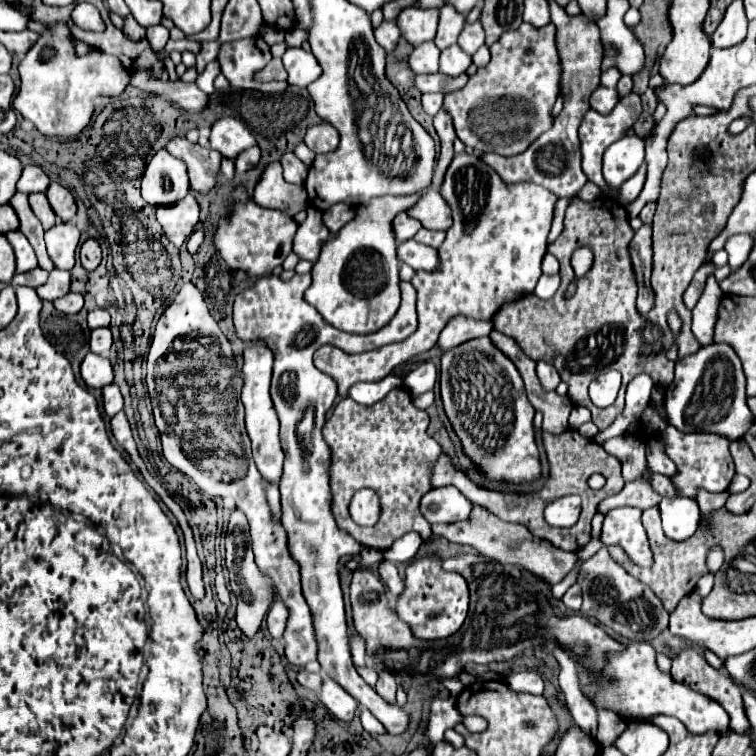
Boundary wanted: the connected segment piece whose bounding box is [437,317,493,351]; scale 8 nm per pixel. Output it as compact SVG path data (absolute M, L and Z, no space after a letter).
M453 317L453 321L449 321L449 325L441 331L437 345L441 351L451 351L469 339L489 335L491 329L491 321L469 321L465 317Z

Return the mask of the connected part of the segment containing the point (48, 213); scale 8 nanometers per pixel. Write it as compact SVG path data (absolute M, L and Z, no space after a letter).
M31 193L29 195L29 205L31 205L33 213L43 223L45 229L51 229L55 225L55 213L53 213L53 209L51 209L45 193Z

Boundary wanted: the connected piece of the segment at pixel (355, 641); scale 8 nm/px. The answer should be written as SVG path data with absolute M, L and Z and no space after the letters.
M351 637L350 639L350 650L352 655L353 663L356 666L364 667L365 661L365 643L361 638Z

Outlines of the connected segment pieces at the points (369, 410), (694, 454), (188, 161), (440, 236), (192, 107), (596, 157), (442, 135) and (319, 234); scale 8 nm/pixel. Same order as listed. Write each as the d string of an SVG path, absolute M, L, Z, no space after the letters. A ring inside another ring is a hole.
M401 387L369 407L343 399L325 421L321 433L331 449L331 513L337 527L357 543L387 551L407 531L417 531L423 539L431 537L431 527L419 511L419 499L431 489L431 471L439 461L441 445L427 435L427 425L427 411L413 407L409 391ZM359 489L373 489L379 495L381 515L373 527L361 527L349 517L349 501Z
M667 425L663 439L665 439L665 453L679 469L673 481L683 497L695 497L697 487L703 487L709 493L719 493L729 487L729 481L735 475L735 467L727 449L729 441L725 437L709 435L709 433L681 433L679 429Z
M173 137L165 149L181 159L187 165L187 175L189 175L189 185L191 189L205 193L213 189L215 185L215 175L219 173L219 163L221 163L221 153L209 147L201 147L197 143L187 141L185 137Z
M419 229L417 235L413 237L415 241L423 243L423 245L429 245L429 247L439 247L445 239L445 231L431 231L431 229Z
M137 71L129 77L129 85L145 91L145 93L153 93L159 95L163 99L169 99L173 103L177 103L181 109L187 111L201 111L207 105L207 93L203 93L195 83L185 83L183 79L159 79L153 77L149 71Z
M627 95L625 99L619 101L619 105L609 113L609 115L601 115L593 109L589 109L583 117L583 123L579 127L579 139L581 139L581 155L583 155L583 171L589 177L589 181L593 181L595 185L599 185L605 193L609 193L603 175L601 175L601 157L605 153L605 149L615 143L617 139L621 139L625 135L625 129L633 127L635 121L641 115L641 99L639 95Z
M439 111L433 117L433 125L435 125L435 131L439 135L439 143L441 143L439 161L437 161L437 169L435 169L435 175L433 175L433 187L439 189L441 177L445 175L445 169L449 167L449 161L453 159L453 141L455 141L457 135L455 135L455 127L453 127L451 115L445 113L445 111Z
M309 207L305 223L301 223L297 229L293 251L297 253L299 259L307 259L313 263L317 261L321 247L325 245L327 239L329 239L329 231L325 229L325 225L321 225L321 211Z

